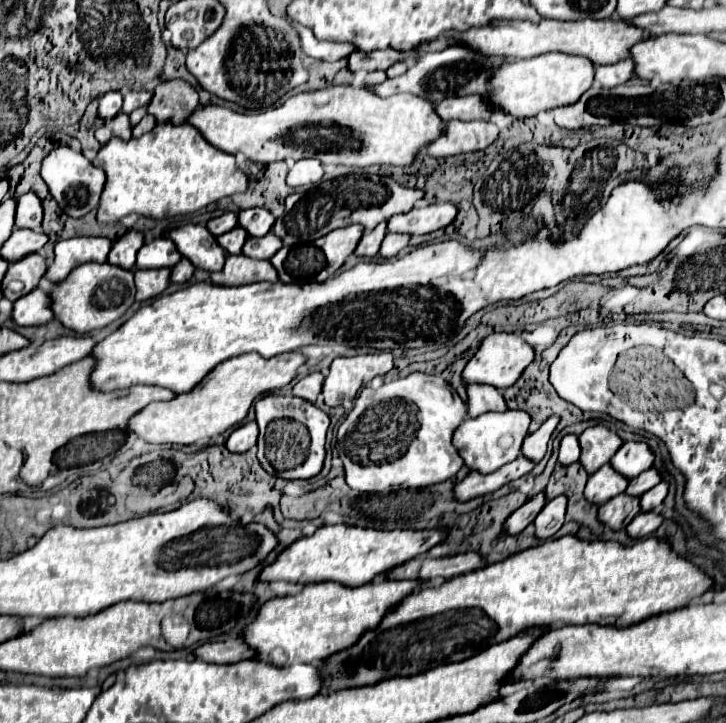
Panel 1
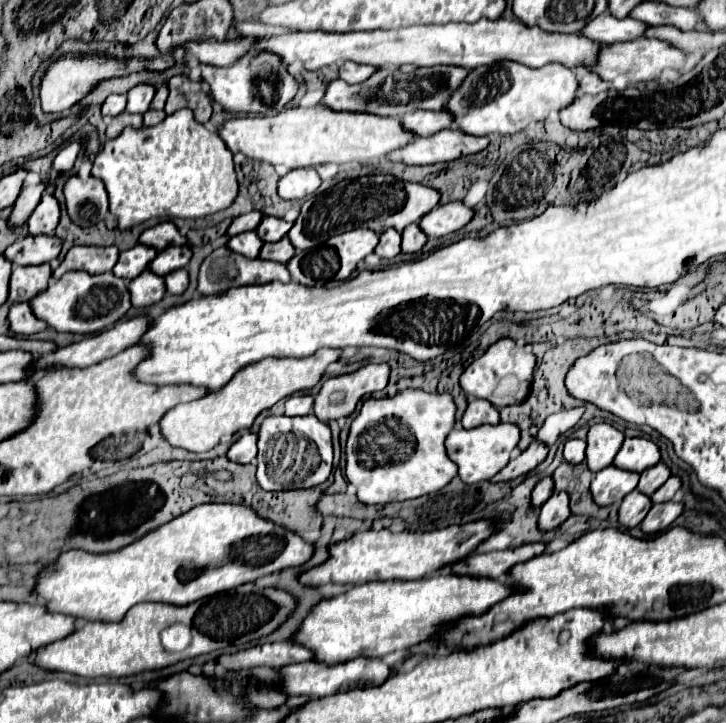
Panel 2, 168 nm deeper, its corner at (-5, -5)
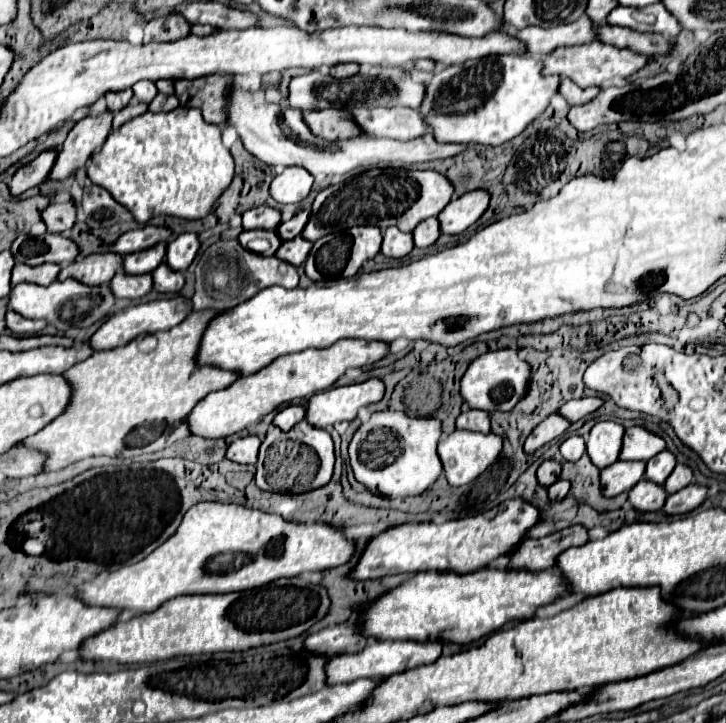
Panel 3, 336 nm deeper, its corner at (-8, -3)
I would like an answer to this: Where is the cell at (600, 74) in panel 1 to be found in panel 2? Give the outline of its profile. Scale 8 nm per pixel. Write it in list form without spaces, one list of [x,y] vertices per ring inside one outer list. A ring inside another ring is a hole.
[[[578,70],[578,80],[580,80],[580,94],[598,94],[602,90],[606,90],[606,82],[602,82],[596,72],[590,70]]]

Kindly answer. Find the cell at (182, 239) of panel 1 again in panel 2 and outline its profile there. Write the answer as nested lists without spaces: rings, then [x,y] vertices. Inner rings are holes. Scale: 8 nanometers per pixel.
[[[162,222],[162,224],[154,226],[154,228],[144,230],[138,242],[154,246],[156,250],[162,250],[162,248],[172,246],[172,244],[176,244],[176,246],[178,244],[190,244],[190,240],[186,236],[182,236],[172,222]]]

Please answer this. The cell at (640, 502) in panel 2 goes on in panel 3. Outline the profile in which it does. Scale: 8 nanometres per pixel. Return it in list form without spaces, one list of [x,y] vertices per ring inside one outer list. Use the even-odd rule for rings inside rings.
[[[641,478],[639,484],[629,492],[629,502],[633,508],[641,512],[655,512],[661,510],[667,500],[667,492],[663,492],[663,486],[655,486],[655,482],[647,482],[647,478]]]

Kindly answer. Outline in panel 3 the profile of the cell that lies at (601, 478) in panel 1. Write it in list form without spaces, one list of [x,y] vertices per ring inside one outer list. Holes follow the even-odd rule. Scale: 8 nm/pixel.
[[[617,460],[615,464],[607,466],[601,472],[601,486],[603,486],[603,494],[607,498],[613,498],[621,492],[631,490],[645,474],[645,464],[643,462],[625,462],[625,460]]]

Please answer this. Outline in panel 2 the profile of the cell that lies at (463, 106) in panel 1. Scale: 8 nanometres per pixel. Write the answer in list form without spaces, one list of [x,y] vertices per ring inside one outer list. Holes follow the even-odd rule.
[[[420,110],[420,112],[412,112],[412,114],[404,114],[400,120],[416,136],[430,136],[430,134],[436,134],[436,132],[452,126],[452,114],[444,112],[444,110],[438,110],[438,112]]]

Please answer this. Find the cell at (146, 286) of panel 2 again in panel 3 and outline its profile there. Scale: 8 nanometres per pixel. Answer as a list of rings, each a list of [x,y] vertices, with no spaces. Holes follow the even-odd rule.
[[[121,270],[121,272],[117,272],[113,276],[113,280],[109,282],[109,286],[111,286],[111,292],[115,294],[115,298],[131,298],[131,300],[137,300],[137,298],[143,298],[145,294],[151,292],[153,280],[151,280],[151,274],[131,276],[131,274],[125,274]]]

